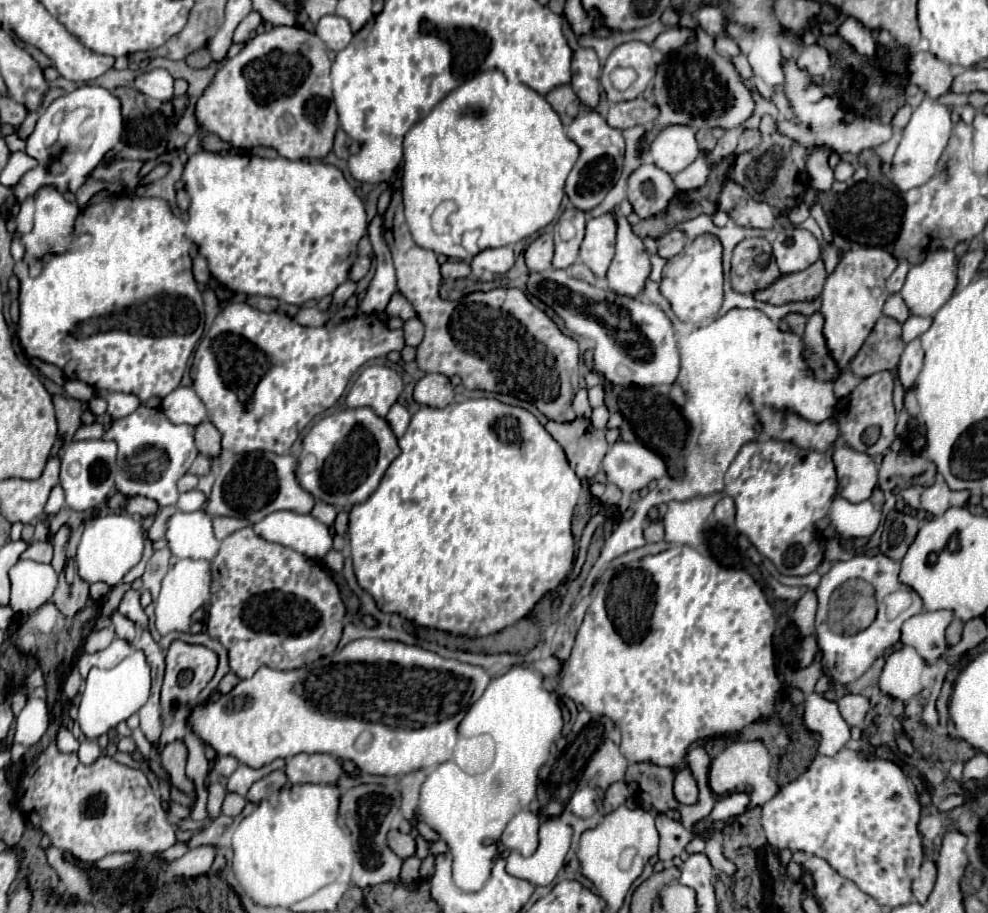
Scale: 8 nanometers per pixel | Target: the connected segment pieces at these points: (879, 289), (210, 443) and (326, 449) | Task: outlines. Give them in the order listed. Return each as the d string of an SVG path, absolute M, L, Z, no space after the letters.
M851 243L849 253L841 255L837 269L827 277L823 287L823 305L821 313L825 315L823 335L827 339L827 351L831 351L831 359L835 359L841 373L845 373L851 365L851 359L863 347L867 335L873 331L877 319L883 315L883 303L887 299L885 281L895 271L897 261L882 247L873 247Z
M203 421L201 425L195 427L195 445L199 453L207 457L221 455L221 435L211 421Z
M369 407L347 409L323 417L307 433L297 465L297 479L315 499L349 509L365 501L377 489L383 473L399 453L397 437L383 417L375 415Z

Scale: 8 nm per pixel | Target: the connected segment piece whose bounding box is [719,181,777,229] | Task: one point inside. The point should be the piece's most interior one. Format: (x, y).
(745, 212)

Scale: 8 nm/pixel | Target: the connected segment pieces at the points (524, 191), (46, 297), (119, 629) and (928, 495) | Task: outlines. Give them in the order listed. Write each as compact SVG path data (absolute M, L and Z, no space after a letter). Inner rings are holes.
M485 71L469 79L455 91L451 91L425 119L421 119L405 135L405 155L403 155L403 205L405 219L409 223L415 243L423 249L431 249L437 255L447 255L453 259L469 259L467 251L461 247L461 237L465 231L481 229L481 249L497 249L505 245L515 245L543 227L547 227L563 201L565 179L579 157L579 147L571 143L565 135L565 127L553 107L543 95L527 89L527 115L523 111L513 111L515 105L503 105L507 79L501 71ZM443 201L453 201L457 211L449 217L449 229L435 231L433 213Z
M42 188L39 191L39 195L35 198L35 225L29 233L21 235L21 243L25 247L25 256L19 263L15 263L15 275L19 277L19 339L21 339L21 345L25 349L25 353L29 357L39 357L47 363L53 363L57 365L63 375L67 379L79 379L79 381L85 381L89 383L91 387L97 387L97 389L105 389L105 391L121 391L121 393L135 393L143 403L149 399L149 397L167 397L171 391L175 391L181 383L183 373L185 373L185 367L187 367L187 361L197 345L197 341L201 339L203 335L203 329L205 329L205 311L203 311L203 297L197 289L197 283L193 279L193 263L191 263L191 257L189 257L189 239L185 237L185 223L183 219L175 217L169 203L165 199L153 199L153 197L137 197L137 195L107 195L107 199L103 199L101 203L95 203L95 205L87 205L85 209L81 209L77 205L71 205L71 203L65 200L65 198L58 192ZM75 233L89 233L85 234L81 238L77 239ZM47 251L55 251L57 257L47 257L45 261L45 267L39 275L39 259L43 259L43 255L47 255ZM159 295L169 295L169 301L151 301L153 297L159 297Z
M115 611L111 615L111 625L115 629L115 635L119 639L127 639L129 643L133 643L137 639L137 627L135 623L131 623L131 619L127 619L125 615L121 615L119 611Z
M935 483L927 487L921 495L921 509L927 511L933 517L943 515L949 507L955 505L965 505L969 501L971 493L969 491L951 491L947 483Z

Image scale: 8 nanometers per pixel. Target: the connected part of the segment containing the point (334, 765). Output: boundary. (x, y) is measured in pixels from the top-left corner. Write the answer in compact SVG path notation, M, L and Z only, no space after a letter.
M299 753L287 761L285 767L287 779L291 785L299 783L337 783L337 779L343 775L341 763L323 753Z

